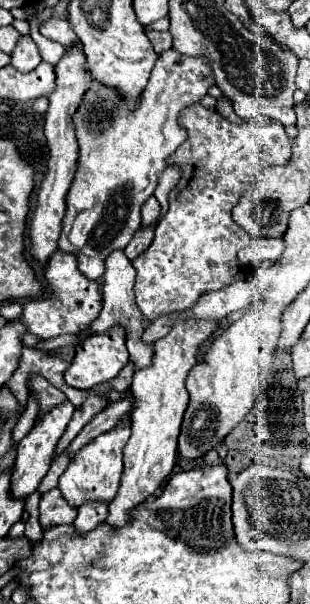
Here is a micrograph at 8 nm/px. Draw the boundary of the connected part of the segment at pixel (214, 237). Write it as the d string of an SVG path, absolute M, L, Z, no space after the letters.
M192 105L182 113L180 125L184 125L188 131L188 139L170 157L170 163L178 163L182 167L182 179L170 191L170 209L156 225L152 245L132 261L136 269L136 303L148 321L154 321L164 313L188 309L202 293L222 289L244 277L244 269L236 253L250 241L250 237L234 223L232 209L242 197L244 189L256 181L260 165L284 165L290 157L290 137L286 135L284 125L266 117L250 119L246 125L234 125L216 111L210 111L202 105Z

